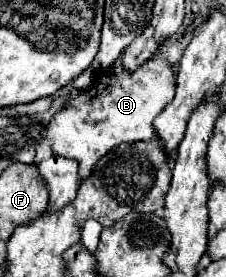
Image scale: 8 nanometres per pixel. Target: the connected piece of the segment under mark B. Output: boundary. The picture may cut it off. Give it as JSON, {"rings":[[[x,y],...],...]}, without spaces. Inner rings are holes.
{"rings":[[[151,59],[139,71],[119,71],[119,61],[111,71],[97,73],[89,91],[81,91],[75,99],[69,99],[65,109],[59,111],[47,125],[47,139],[53,143],[53,151],[63,157],[77,159],[79,179],[87,179],[97,161],[115,149],[119,143],[151,141],[155,139],[153,119],[175,95],[175,71],[163,59]]]}

